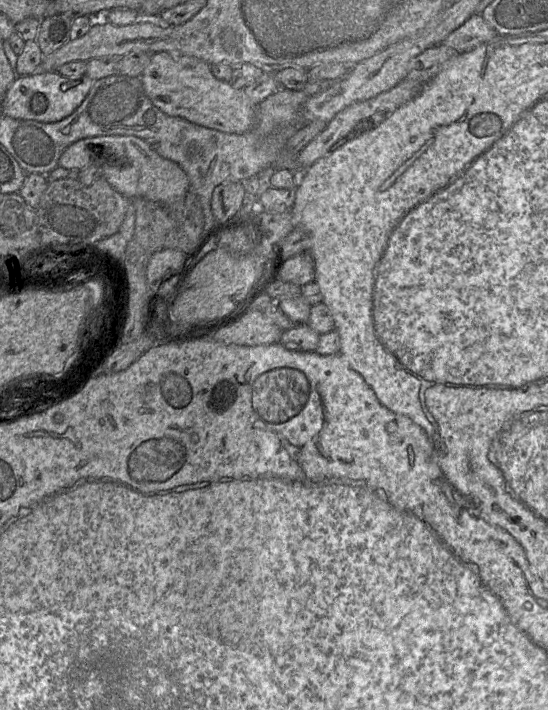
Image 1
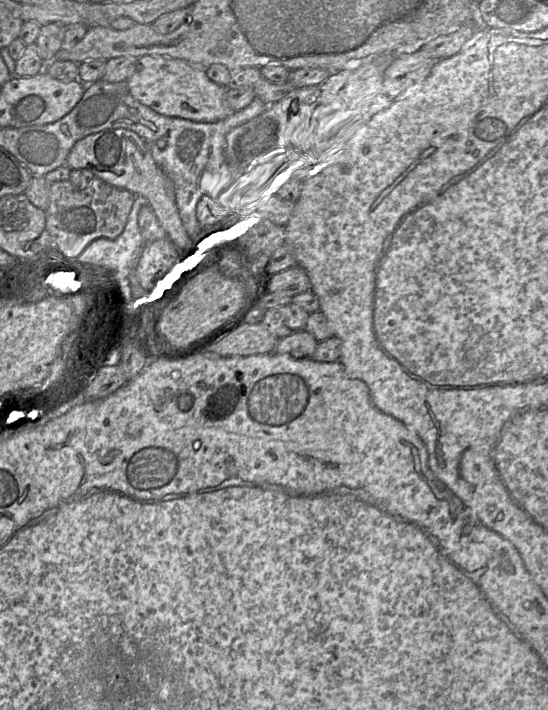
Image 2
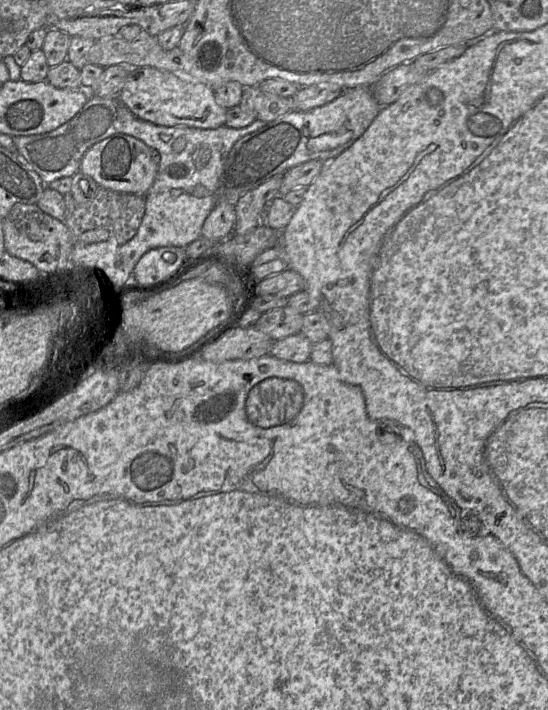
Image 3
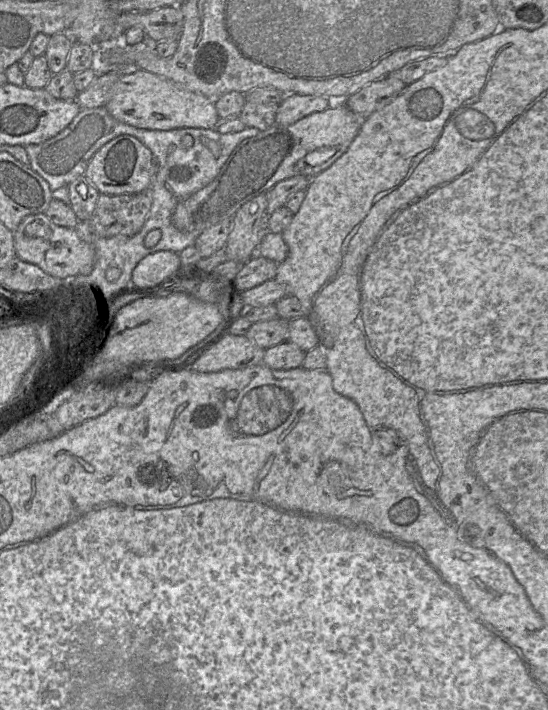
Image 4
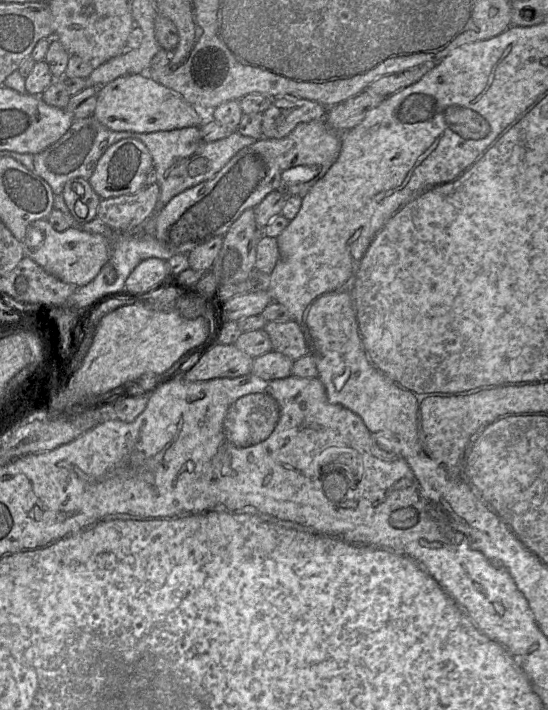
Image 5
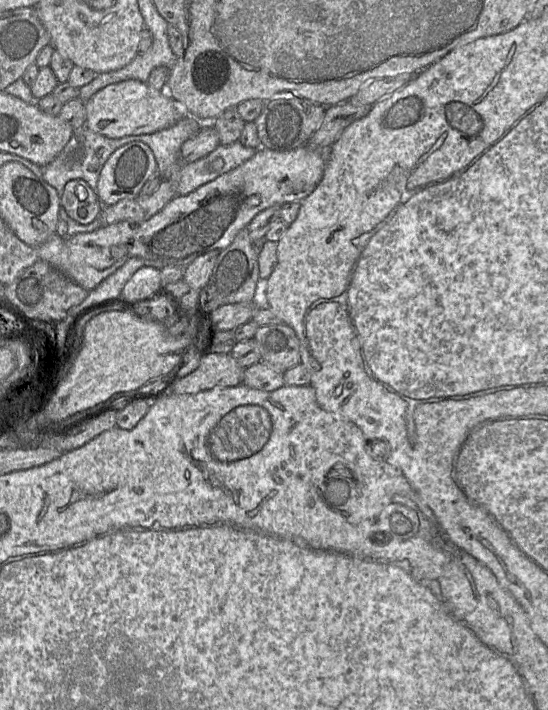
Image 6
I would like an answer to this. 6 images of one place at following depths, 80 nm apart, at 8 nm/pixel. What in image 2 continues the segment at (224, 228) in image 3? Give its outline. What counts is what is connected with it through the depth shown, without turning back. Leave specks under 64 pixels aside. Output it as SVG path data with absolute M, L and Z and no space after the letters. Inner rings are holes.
M204 195L197 205L196 216L202 230L222 230L239 216L239 198L236 196L236 208L230 209L218 203L217 198Z

